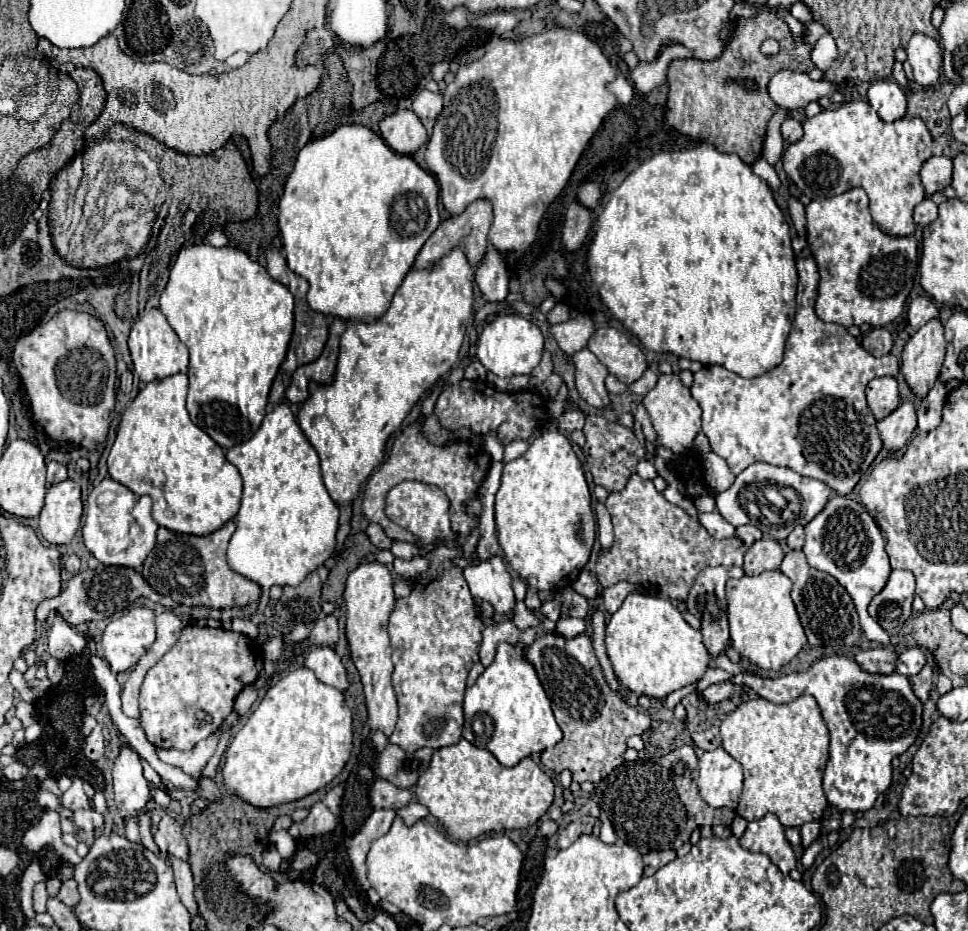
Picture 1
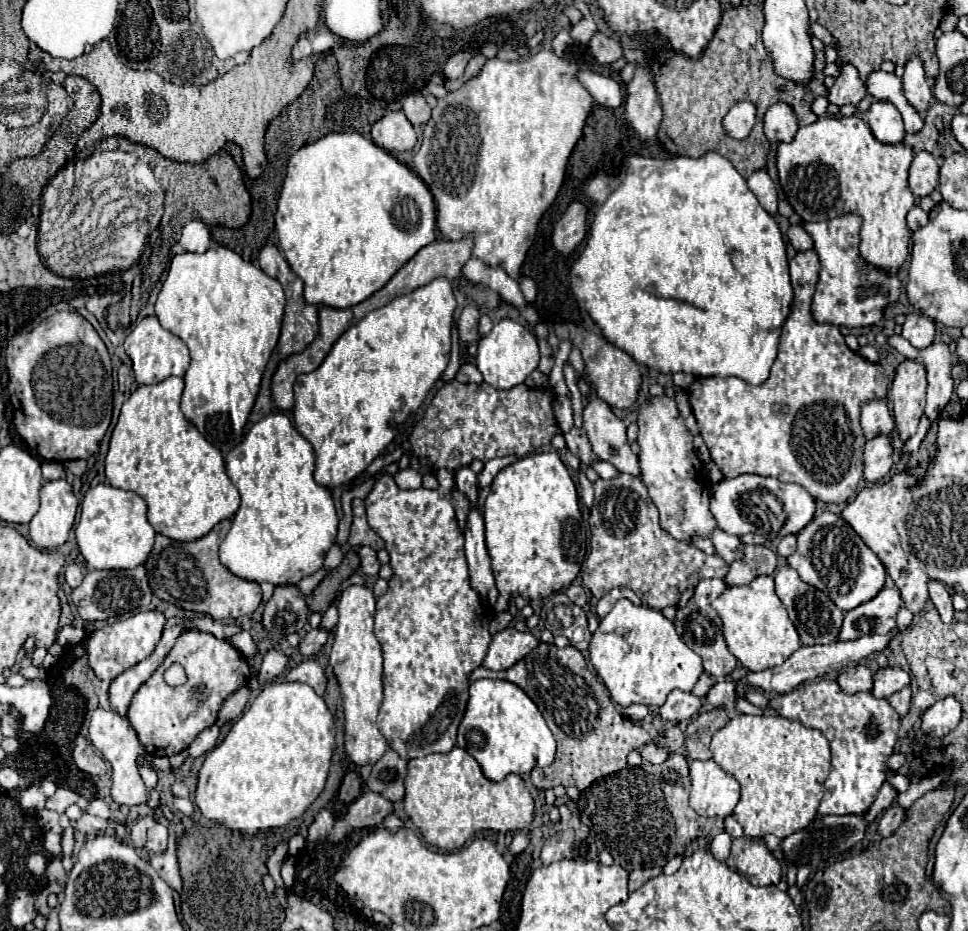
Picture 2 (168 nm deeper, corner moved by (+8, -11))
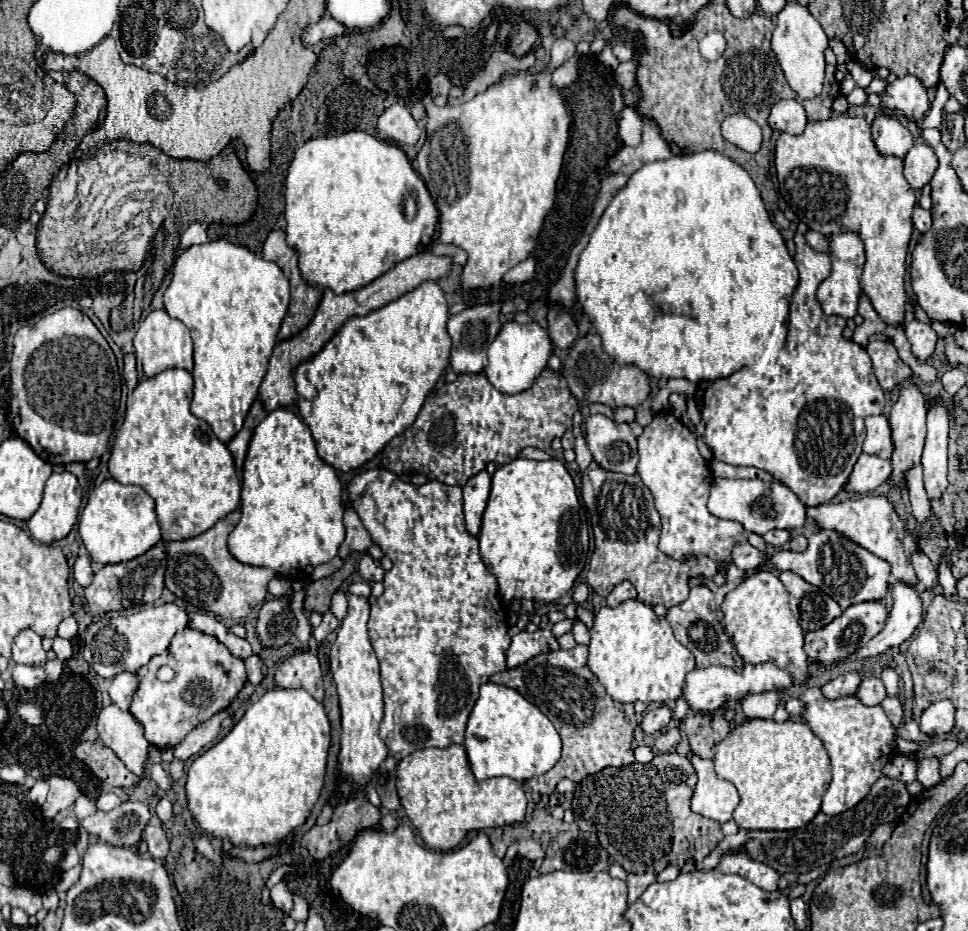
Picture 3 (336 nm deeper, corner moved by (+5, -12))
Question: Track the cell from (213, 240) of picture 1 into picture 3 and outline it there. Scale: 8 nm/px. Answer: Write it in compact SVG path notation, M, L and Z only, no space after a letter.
M192 223L192 225L184 231L184 235L182 235L182 239L180 239L180 245L182 245L182 249L188 249L188 247L192 247L192 245L200 245L200 243L206 243L206 241L208 241L208 235L206 235L204 227L202 227L200 223Z

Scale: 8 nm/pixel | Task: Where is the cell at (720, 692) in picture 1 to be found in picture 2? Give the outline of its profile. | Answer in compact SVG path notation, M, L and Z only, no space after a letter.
M675 690L669 694L663 706L659 706L657 716L663 722L679 722L679 720L689 720L693 718L701 708L701 698L693 694L685 694L681 690Z

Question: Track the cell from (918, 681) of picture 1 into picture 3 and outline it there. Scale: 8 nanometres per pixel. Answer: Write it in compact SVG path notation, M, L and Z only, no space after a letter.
M886 697L880 705L884 707L892 725L900 725L900 721L902 721L902 703L900 703L900 699L898 697Z

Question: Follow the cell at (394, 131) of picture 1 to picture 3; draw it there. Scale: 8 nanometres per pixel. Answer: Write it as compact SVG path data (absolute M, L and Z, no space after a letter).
M404 105L388 107L378 119L378 131L392 139L396 145L414 145L420 137L420 129Z

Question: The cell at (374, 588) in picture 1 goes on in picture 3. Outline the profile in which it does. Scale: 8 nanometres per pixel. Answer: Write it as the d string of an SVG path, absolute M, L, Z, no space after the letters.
M348 595L348 615L340 623L338 637L330 651L330 671L338 687L340 711L342 711L342 749L340 749L340 769L348 775L360 789L370 781L372 773L388 755L386 743L378 737L378 725L384 713L382 685L380 685L380 667L376 653L368 637L368 617L370 601L366 597Z

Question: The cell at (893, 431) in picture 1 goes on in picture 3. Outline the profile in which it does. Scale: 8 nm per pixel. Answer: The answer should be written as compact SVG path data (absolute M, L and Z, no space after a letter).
M862 453L850 479L848 479L848 491L854 493L872 493L878 489L888 477L892 475L892 463L880 459L878 455L866 455Z

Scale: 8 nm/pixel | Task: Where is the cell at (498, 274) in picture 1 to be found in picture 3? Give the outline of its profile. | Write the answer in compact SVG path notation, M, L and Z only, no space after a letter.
M478 305L478 307L468 307L462 313L454 315L448 319L448 333L452 337L452 355L450 355L450 365L452 369L462 375L462 373L480 373L486 361L486 349L488 343L498 335L500 331L500 321L498 321L498 305Z

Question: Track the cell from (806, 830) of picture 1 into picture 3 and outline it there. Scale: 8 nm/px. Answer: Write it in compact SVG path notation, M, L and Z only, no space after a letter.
M806 687L798 699L804 705L804 721L812 733L822 739L832 761L832 781L822 799L822 811L844 813L856 807L882 777L882 767L894 757L892 743L896 739L896 729L880 705L868 707L854 695L826 699L820 687Z

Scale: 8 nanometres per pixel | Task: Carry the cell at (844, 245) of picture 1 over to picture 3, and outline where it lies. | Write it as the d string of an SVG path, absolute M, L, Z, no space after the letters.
M846 231L846 233L838 233L838 235L830 235L828 237L828 255L832 261L832 273L820 283L818 287L818 301L822 305L822 311L826 315L838 315L844 319L852 319L858 313L858 301L862 295L862 287L860 287L860 275L864 269L864 243L858 237L858 233L854 231Z

